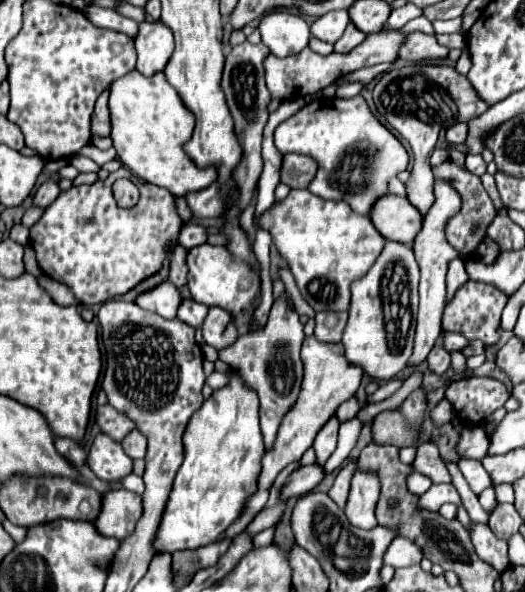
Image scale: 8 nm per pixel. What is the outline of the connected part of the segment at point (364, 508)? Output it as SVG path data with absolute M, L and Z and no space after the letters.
M357 467L351 477L351 489L345 507L345 515L351 525L359 529L373 529L377 525L375 508L379 491L379 477L373 471L363 471Z

